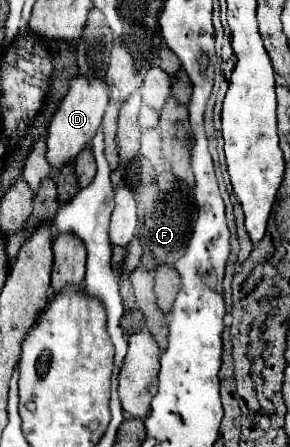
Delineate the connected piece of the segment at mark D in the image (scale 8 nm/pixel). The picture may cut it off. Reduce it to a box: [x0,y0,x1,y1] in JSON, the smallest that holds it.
[46,77,108,169]

